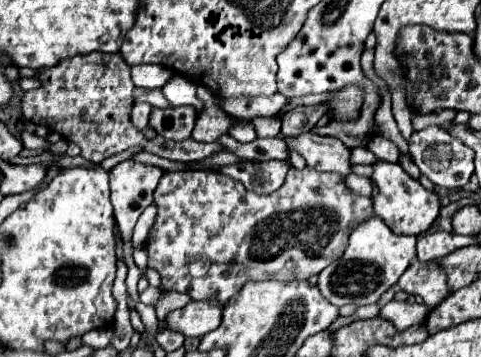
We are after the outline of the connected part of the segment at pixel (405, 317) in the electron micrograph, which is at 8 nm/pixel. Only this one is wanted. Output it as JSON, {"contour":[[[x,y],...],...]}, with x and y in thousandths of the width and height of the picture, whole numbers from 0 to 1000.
{"contour":[[[813,843],[788,871],[788,888],[809,894],[825,927],[838,927],[838,922],[850,922],[854,910],[871,910],[875,899],[884,899],[884,882],[892,871],[896,871],[896,860],[888,860],[888,854]]]}

